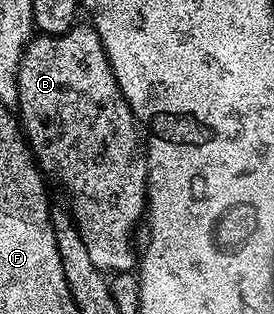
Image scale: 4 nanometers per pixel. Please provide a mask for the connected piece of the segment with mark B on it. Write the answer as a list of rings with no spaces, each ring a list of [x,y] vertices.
[[[78,23],[65,33],[60,33],[54,37],[48,35],[37,35],[26,45],[19,71],[17,72],[17,103],[16,116],[19,118],[25,140],[28,141],[38,165],[41,166],[42,174],[54,177],[59,184],[65,188],[65,193],[69,196],[67,208],[73,214],[73,221],[79,227],[79,233],[83,235],[83,243],[87,246],[87,252],[91,254],[91,263],[103,271],[110,274],[130,272],[138,264],[139,257],[133,254],[133,232],[137,229],[137,224],[142,224],[147,213],[147,194],[149,192],[149,166],[147,164],[147,153],[143,148],[143,137],[137,134],[139,122],[137,116],[131,111],[119,83],[115,79],[115,71],[111,71],[111,63],[107,59],[107,51],[103,51],[103,43],[99,35],[93,30],[92,24]]]

